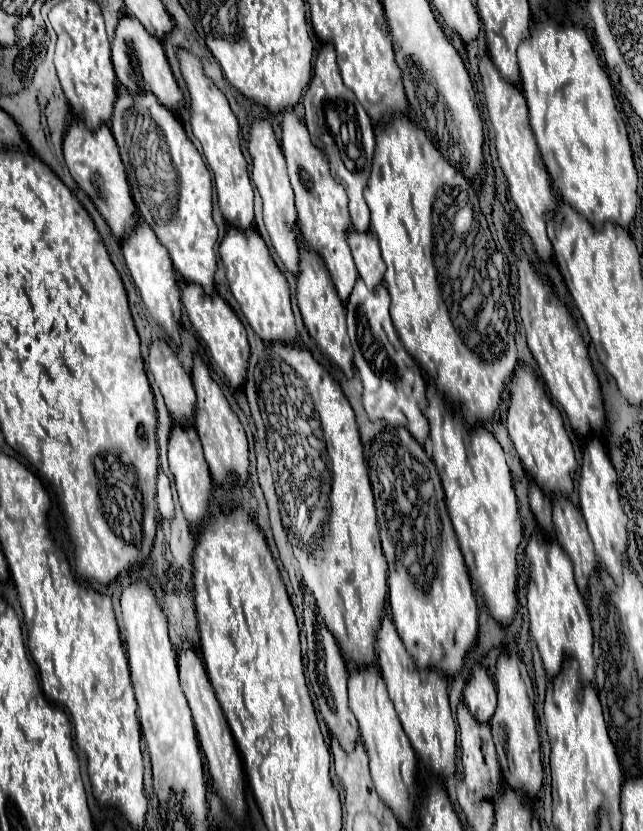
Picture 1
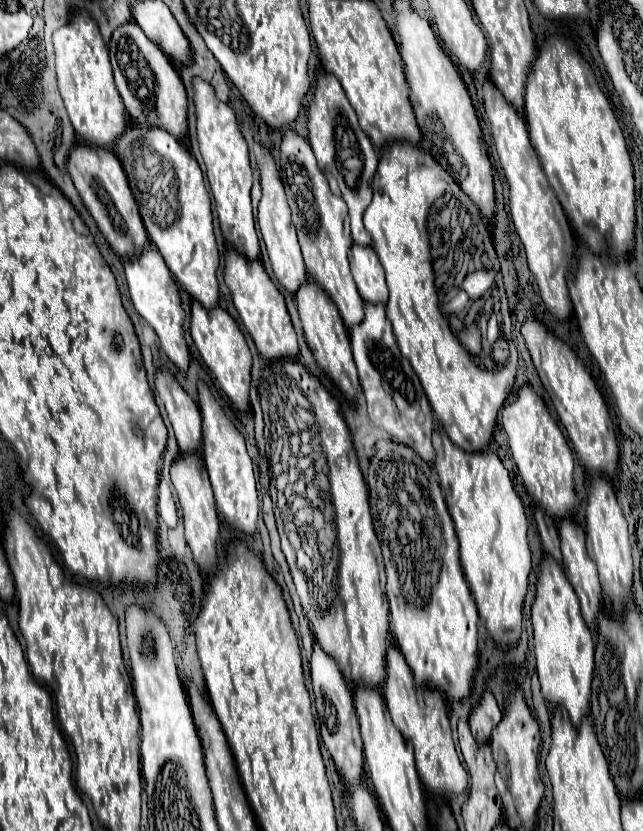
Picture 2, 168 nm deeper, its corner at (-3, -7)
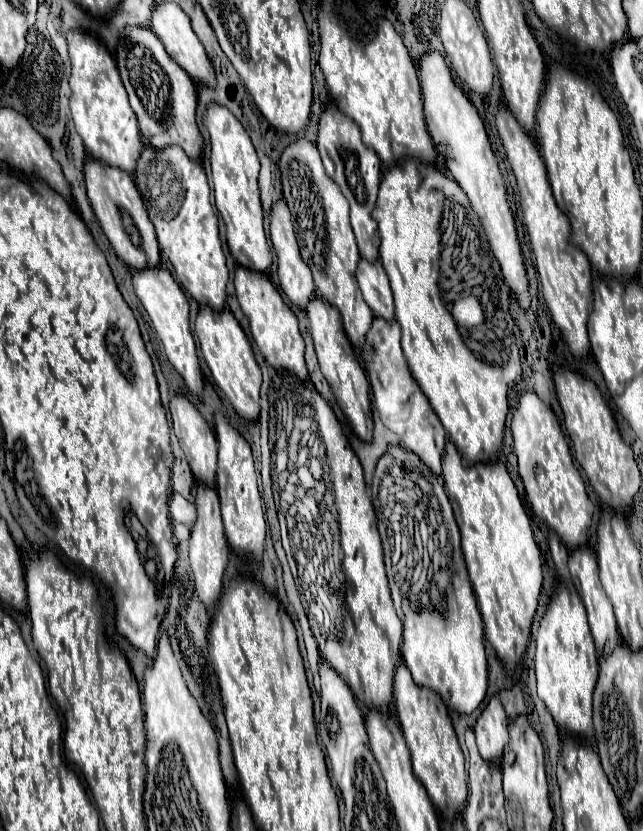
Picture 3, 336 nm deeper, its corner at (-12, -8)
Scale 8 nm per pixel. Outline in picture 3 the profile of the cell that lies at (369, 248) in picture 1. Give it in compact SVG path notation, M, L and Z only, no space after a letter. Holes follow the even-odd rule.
M360 259L356 277L358 277L360 291L364 295L364 301L372 309L374 317L392 321L394 319L394 301L392 301L390 283L388 283L382 263L380 261L370 263L366 259Z

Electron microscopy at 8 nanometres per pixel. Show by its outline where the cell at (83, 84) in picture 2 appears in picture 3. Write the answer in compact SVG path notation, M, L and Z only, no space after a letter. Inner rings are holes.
M82 31L68 33L68 51L72 61L70 111L88 155L112 167L124 169L126 173L134 173L136 161L144 149L144 139L138 131L136 115L132 115L132 107L112 55L96 37Z

